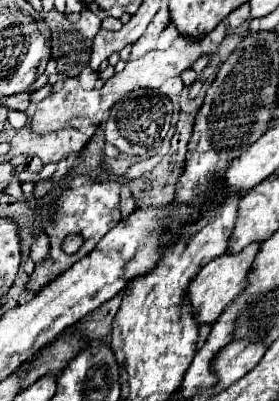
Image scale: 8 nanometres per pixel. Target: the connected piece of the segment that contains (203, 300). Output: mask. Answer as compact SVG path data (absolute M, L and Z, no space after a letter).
M252 242L236 254L226 252L222 256L214 258L212 262L208 262L204 266L204 270L192 280L192 284L188 286L188 298L192 302L194 318L198 320L198 324L204 324L204 322L214 324L218 320L218 316L224 312L224 308L238 298L238 294L248 284L248 274L252 270L252 262L254 262L254 256L258 254L258 250L260 250L260 242Z

